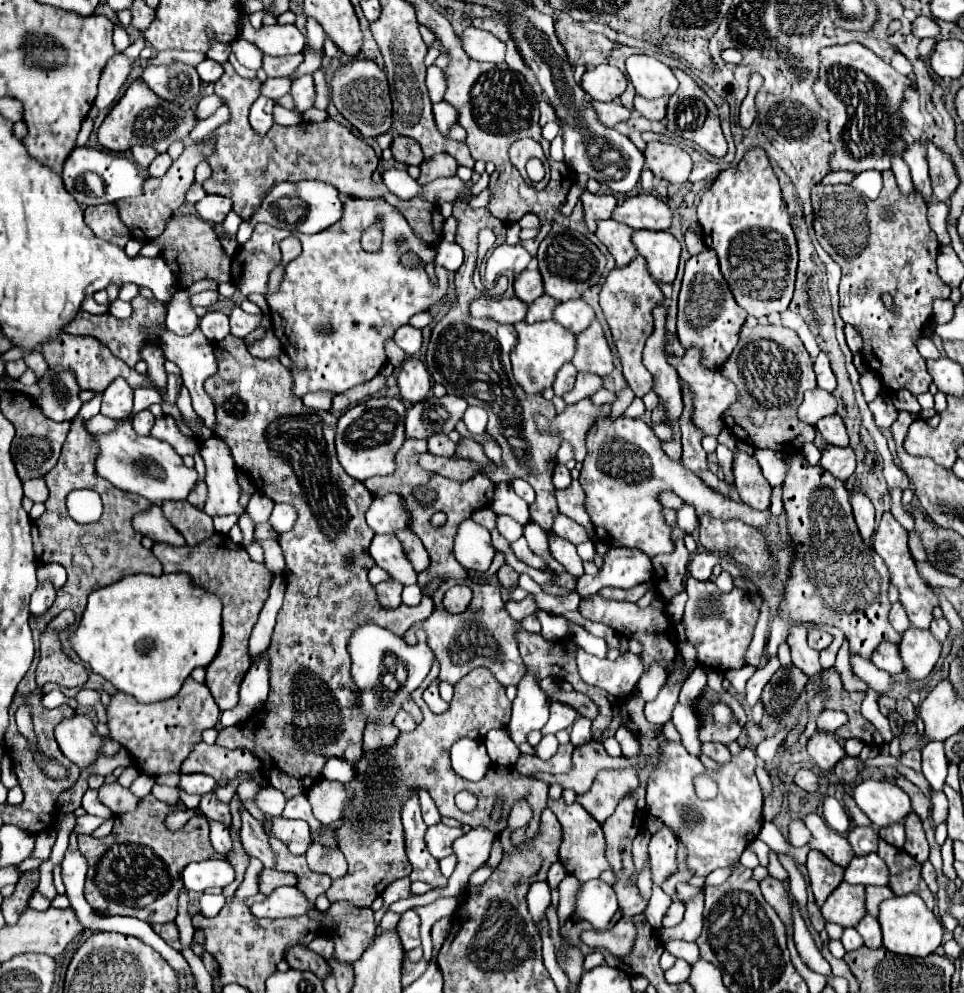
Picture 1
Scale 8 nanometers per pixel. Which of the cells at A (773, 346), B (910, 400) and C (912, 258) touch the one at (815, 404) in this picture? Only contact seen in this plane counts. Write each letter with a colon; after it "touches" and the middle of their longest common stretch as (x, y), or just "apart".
A: touches (799, 406)
B: apart
C: apart

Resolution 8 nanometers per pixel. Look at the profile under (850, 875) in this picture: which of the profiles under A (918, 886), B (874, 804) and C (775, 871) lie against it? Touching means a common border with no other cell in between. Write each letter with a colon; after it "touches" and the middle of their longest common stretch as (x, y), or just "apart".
A: touches (887, 866)
B: apart
C: apart

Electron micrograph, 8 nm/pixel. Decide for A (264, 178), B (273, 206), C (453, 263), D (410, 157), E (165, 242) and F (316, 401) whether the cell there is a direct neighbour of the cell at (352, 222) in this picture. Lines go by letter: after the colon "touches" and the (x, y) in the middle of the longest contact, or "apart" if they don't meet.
A: touches (400, 212)
B: touches (292, 229)
C: touches (435, 258)
D: apart
E: touches (230, 268)
F: touches (317, 391)

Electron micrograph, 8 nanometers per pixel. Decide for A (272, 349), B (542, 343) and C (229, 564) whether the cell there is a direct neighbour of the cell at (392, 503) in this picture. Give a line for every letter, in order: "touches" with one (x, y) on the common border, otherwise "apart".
A: apart
B: apart
C: apart

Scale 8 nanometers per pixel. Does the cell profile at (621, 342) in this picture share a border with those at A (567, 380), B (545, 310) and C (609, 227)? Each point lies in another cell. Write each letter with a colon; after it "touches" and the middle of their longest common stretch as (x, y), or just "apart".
A: apart
B: apart
C: touches (629, 262)

